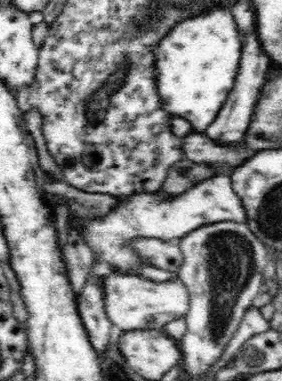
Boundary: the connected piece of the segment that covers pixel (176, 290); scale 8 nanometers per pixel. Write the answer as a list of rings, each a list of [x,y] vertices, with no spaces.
[[[103,272],[99,276],[102,287],[102,303],[109,320],[122,331],[129,328],[157,328],[165,322],[183,318],[189,311],[191,298],[181,279],[156,282],[130,273]]]

